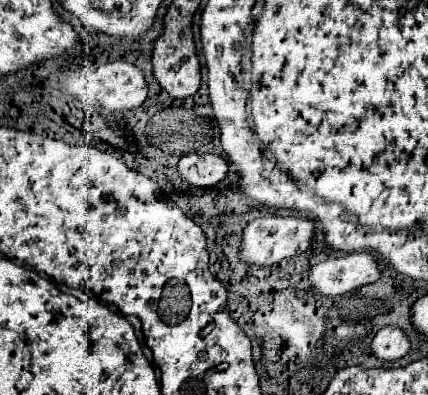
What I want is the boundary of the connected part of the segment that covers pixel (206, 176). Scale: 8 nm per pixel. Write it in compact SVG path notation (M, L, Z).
M185 154L177 162L177 172L195 188L211 188L227 174L227 162L217 154Z

